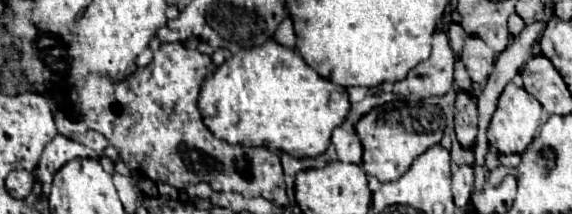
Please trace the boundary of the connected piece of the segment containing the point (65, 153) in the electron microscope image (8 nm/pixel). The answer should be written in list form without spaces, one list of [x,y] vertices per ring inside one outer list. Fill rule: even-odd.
[[[62,135],[54,137],[46,149],[44,149],[44,155],[42,155],[42,161],[40,161],[40,167],[36,169],[36,177],[44,183],[44,185],[50,185],[52,179],[54,179],[54,173],[58,169],[62,169],[68,161],[74,161],[78,157],[92,157],[92,159],[98,159],[98,155],[88,149],[84,143],[80,141],[70,141]]]

